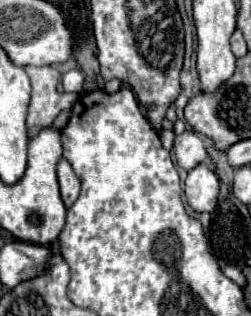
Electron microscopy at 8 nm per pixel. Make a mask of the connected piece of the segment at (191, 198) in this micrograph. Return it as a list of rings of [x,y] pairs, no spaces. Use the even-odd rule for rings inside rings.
[[[199,164],[189,170],[185,178],[185,196],[193,210],[213,212],[219,196],[219,180],[213,168],[209,168],[207,164]]]

